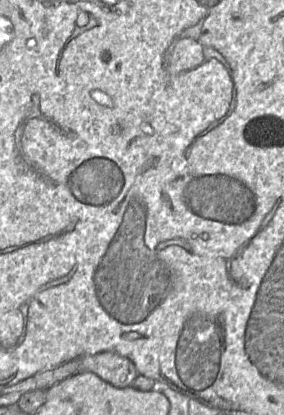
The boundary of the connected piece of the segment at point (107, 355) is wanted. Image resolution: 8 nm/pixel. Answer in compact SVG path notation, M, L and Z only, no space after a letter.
M106 351L76 359L80 361L81 373L94 373L117 388L131 386L138 376L133 362L115 352Z

